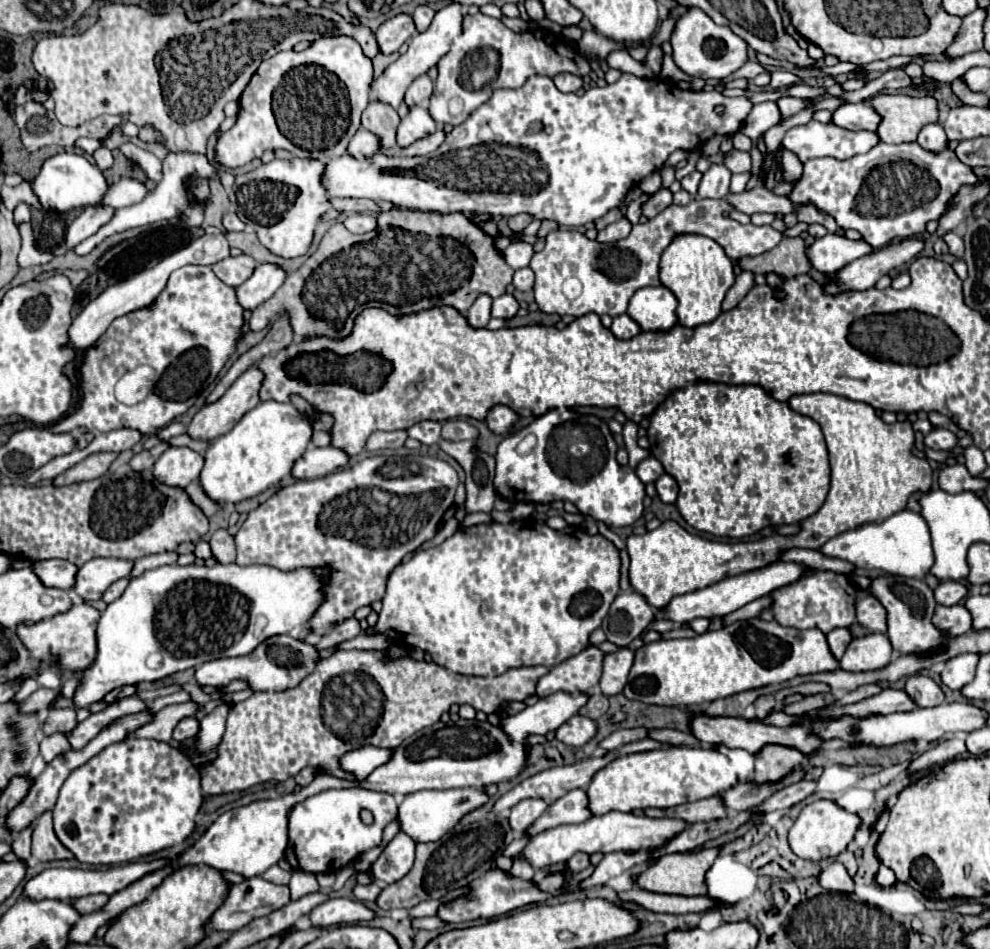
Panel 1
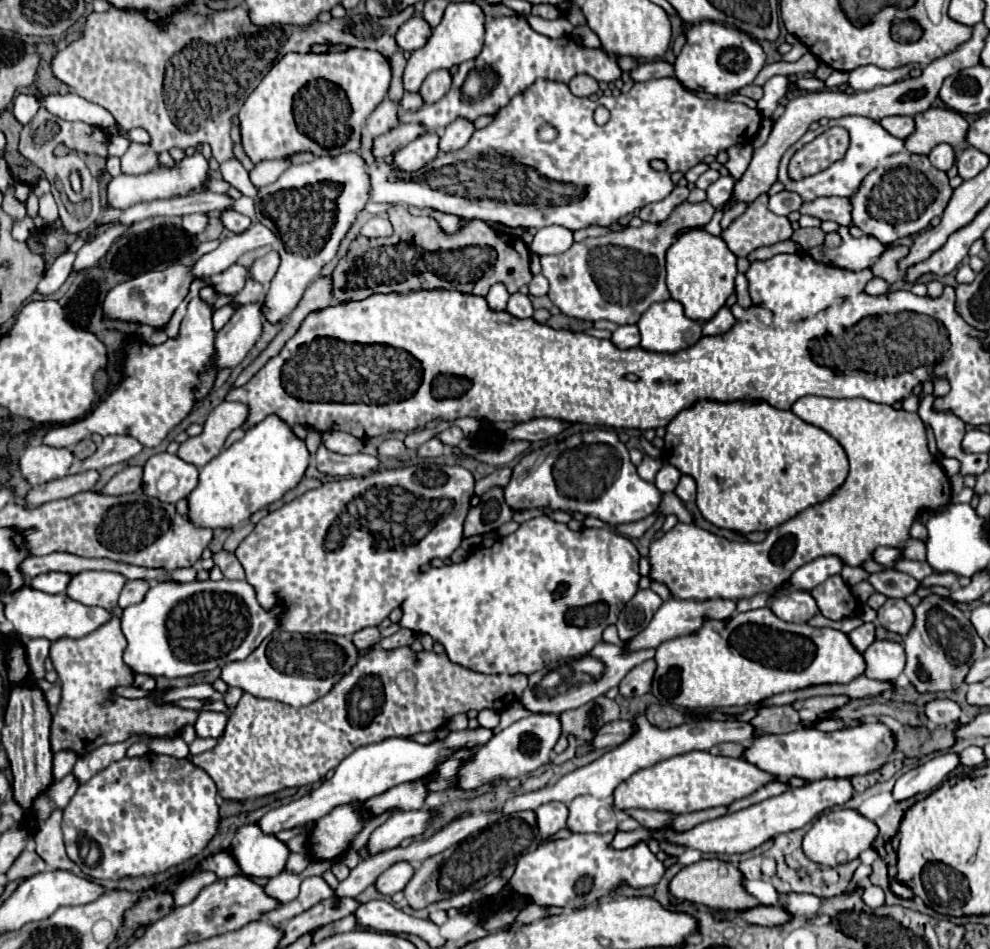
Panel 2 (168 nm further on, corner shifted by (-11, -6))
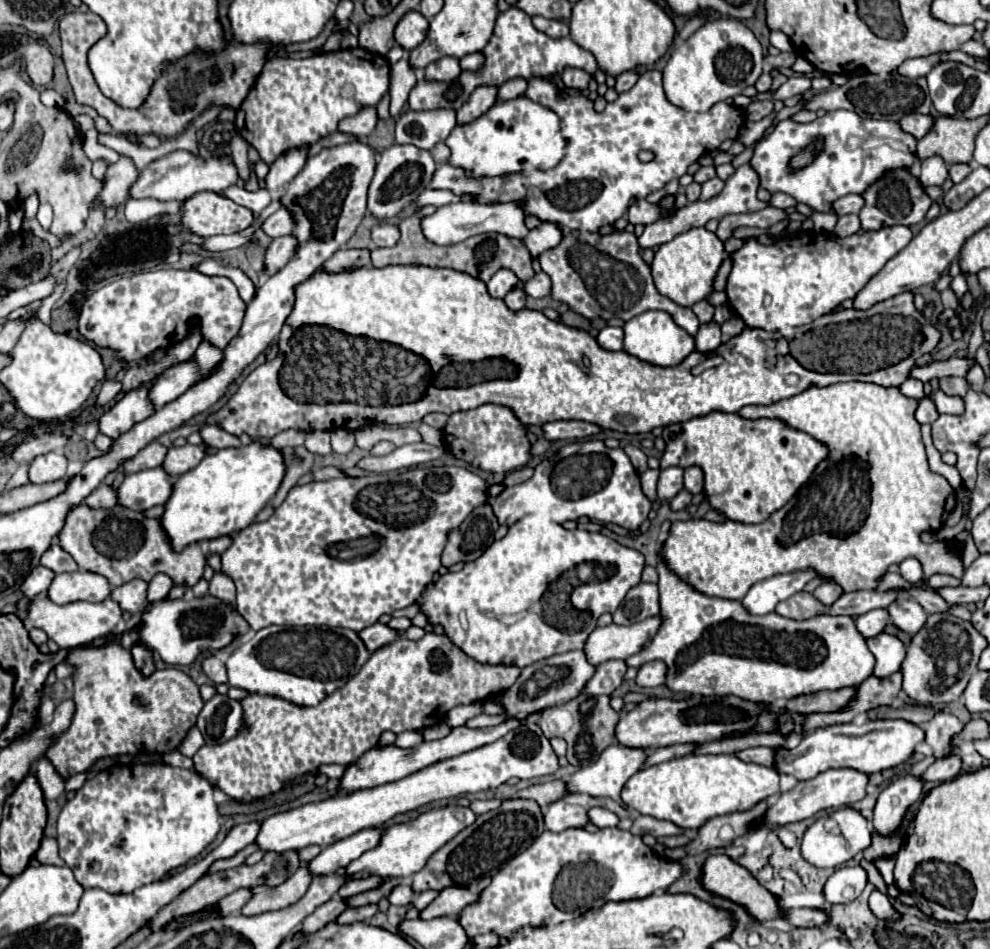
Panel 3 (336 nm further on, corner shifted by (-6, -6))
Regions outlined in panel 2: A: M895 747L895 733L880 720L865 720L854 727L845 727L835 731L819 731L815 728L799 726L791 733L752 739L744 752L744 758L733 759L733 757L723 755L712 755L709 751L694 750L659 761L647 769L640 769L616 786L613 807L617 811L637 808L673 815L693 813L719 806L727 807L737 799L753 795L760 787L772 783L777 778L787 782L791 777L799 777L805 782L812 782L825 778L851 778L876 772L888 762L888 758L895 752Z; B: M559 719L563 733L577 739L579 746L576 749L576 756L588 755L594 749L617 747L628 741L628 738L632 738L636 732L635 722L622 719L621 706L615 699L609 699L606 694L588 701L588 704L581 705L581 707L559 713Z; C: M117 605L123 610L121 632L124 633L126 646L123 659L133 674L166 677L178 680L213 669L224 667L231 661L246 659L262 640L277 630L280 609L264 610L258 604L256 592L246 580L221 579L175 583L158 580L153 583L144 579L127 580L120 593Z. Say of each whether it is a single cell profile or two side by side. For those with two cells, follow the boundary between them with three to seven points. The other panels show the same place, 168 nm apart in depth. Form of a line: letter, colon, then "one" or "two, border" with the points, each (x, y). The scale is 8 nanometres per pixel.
A: two, border (742, 758), (771, 773), (776, 778)
B: two, border (620, 718), (604, 724), (595, 733), (592, 737), (592, 743), (595, 748)
C: two, border (152, 583), (139, 602), (127, 606), (124, 610)

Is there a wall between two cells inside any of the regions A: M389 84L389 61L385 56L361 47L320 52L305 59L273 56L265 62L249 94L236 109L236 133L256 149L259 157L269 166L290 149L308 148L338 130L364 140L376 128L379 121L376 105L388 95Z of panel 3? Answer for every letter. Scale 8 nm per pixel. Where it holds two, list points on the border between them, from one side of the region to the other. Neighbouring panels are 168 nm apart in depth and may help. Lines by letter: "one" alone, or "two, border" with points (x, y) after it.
A: two, border (375, 106), (367, 106), (361, 108), (354, 115), (345, 116), (338, 123), (338, 129)

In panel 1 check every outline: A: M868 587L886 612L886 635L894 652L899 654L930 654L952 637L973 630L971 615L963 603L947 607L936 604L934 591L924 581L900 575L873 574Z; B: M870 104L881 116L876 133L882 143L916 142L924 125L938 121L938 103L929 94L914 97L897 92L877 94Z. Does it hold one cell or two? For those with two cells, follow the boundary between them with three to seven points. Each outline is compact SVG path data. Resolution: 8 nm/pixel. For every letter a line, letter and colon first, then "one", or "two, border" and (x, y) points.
A: two, border (936, 604), (931, 615), (931, 623), (949, 638)
B: one

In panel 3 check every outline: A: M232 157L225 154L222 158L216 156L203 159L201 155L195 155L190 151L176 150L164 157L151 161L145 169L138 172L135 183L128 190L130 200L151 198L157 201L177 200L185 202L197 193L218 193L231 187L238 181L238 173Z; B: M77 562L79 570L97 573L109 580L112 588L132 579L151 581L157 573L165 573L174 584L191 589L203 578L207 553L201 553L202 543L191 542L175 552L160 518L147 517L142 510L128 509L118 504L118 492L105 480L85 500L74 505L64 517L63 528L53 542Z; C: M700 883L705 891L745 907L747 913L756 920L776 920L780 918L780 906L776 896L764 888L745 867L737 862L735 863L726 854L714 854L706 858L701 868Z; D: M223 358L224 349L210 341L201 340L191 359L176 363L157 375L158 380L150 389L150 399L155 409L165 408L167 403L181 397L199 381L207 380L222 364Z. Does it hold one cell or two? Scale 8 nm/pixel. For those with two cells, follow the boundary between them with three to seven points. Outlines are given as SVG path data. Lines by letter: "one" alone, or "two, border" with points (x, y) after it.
A: one
B: two, border (82, 501), (94, 507), (110, 507), (118, 504)
C: one
D: one

